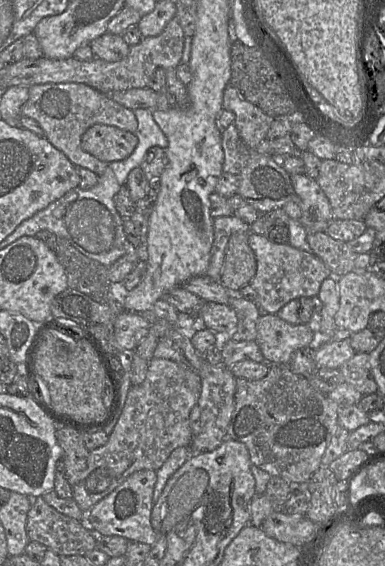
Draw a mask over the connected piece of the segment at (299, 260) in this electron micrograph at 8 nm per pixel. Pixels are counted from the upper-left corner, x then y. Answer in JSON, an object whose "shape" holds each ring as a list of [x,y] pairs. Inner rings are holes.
{"shape":[[[255,233],[248,234],[248,242],[256,257],[256,274],[250,284],[257,293],[255,303],[262,313],[276,314],[293,299],[318,296],[322,282],[331,276],[329,268],[314,253],[289,243],[275,243]]]}

